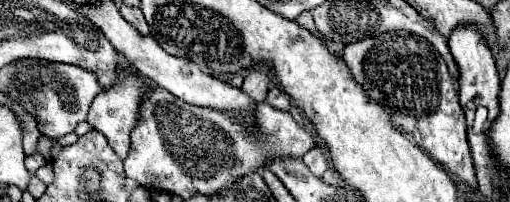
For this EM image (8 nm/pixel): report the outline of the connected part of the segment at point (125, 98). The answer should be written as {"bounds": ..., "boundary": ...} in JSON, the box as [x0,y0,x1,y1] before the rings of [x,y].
{"bounds":[87,68,149,158],"boundary":[[[129,68],[127,74],[119,74],[119,82],[111,88],[111,90],[105,90],[101,94],[95,96],[91,108],[89,108],[89,116],[87,116],[87,122],[99,130],[101,134],[107,136],[109,140],[109,146],[117,152],[119,158],[127,158],[127,152],[129,152],[129,132],[133,130],[133,126],[137,124],[137,118],[139,118],[139,102],[145,94],[145,88],[147,88],[149,80],[147,78],[141,78],[135,70]]]}

